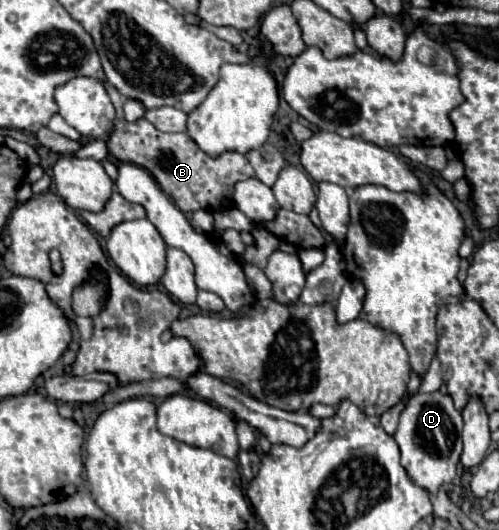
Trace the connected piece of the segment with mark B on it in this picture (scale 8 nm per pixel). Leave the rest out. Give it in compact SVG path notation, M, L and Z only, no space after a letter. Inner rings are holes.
M103 80L107 94L117 110L117 120L115 120L115 130L111 132L107 146L109 152L119 160L119 162L133 162L153 174L161 190L179 206L181 212L197 212L201 208L227 208L233 206L233 186L239 180L251 178L253 168L249 166L249 160L239 154L239 152L223 152L217 158L211 158L205 154L189 134L179 132L179 134L167 134L159 132L151 122L145 118L129 124L123 118L123 96L107 82Z

